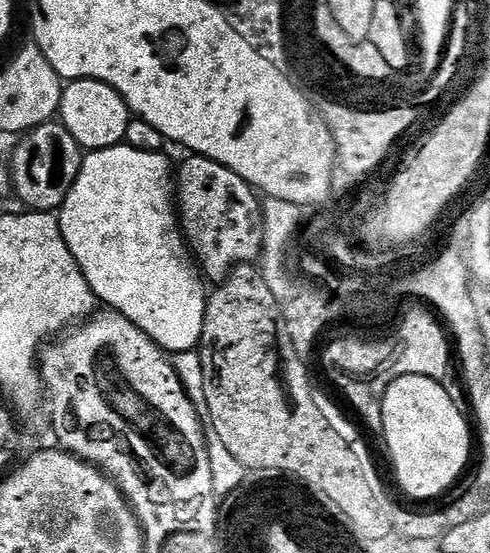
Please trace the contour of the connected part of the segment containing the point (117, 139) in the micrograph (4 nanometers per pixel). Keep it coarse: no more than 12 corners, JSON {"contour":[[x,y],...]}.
{"contour":[[103,80],[64,87],[58,119],[80,148],[126,141],[133,113]]}

